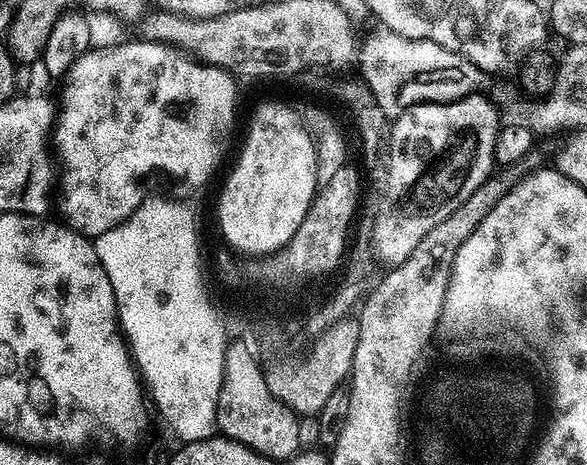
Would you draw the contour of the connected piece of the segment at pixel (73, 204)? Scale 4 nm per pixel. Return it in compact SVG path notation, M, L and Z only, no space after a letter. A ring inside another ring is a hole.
M124 41L121 45L108 45L105 49L92 47L81 54L69 67L67 76L63 78L64 107L59 108L58 118L54 126L54 153L62 166L58 177L58 209L64 212L63 220L69 229L74 229L89 239L101 237L106 231L118 227L125 219L138 208L149 196L148 184L159 177L172 181L178 192L184 193L195 185L204 185L212 173L212 137L220 137L232 125L236 117L236 84L237 78L228 70L218 65L210 65L197 59L189 52L177 49L171 43L163 41Z

